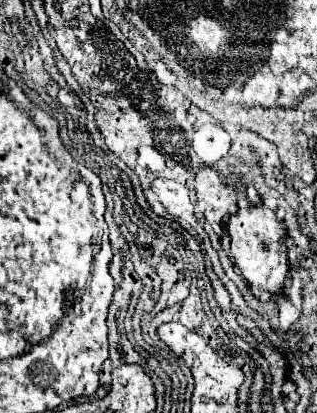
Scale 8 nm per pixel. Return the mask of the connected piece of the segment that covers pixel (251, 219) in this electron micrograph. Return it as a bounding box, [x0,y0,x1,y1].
[227,203,289,295]

